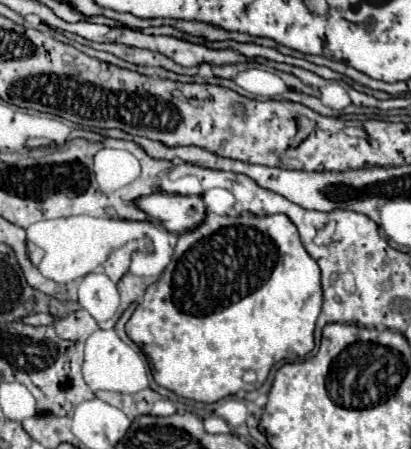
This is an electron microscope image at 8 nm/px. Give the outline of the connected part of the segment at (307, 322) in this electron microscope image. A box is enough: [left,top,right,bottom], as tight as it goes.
[126,213,322,403]

